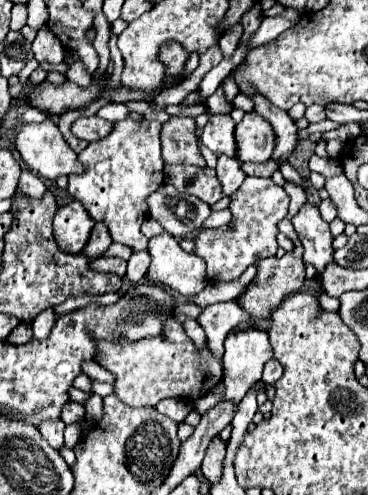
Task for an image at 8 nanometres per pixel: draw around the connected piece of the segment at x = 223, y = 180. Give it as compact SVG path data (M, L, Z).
M219 154L217 159L216 174L220 184L222 184L222 192L226 196L232 196L240 188L240 184L244 182L246 174L240 170L240 162L238 160L228 158L224 154Z

